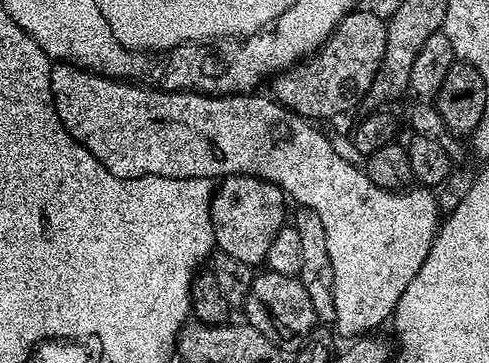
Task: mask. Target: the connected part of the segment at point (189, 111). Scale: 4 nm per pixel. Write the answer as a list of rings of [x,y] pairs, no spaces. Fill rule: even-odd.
[[[56,63],[51,69],[51,93],[55,113],[75,141],[109,174],[117,178],[164,176],[165,178],[205,178],[256,176],[276,184],[296,205],[317,210],[325,225],[329,262],[333,262],[334,327],[351,334],[367,334],[395,315],[395,307],[409,282],[421,270],[439,230],[441,213],[436,197],[415,186],[410,190],[387,192],[367,176],[362,167],[354,168],[318,132],[312,121],[275,103],[270,95],[204,96],[202,92],[164,92],[139,82],[112,80],[96,76],[72,64]]]

